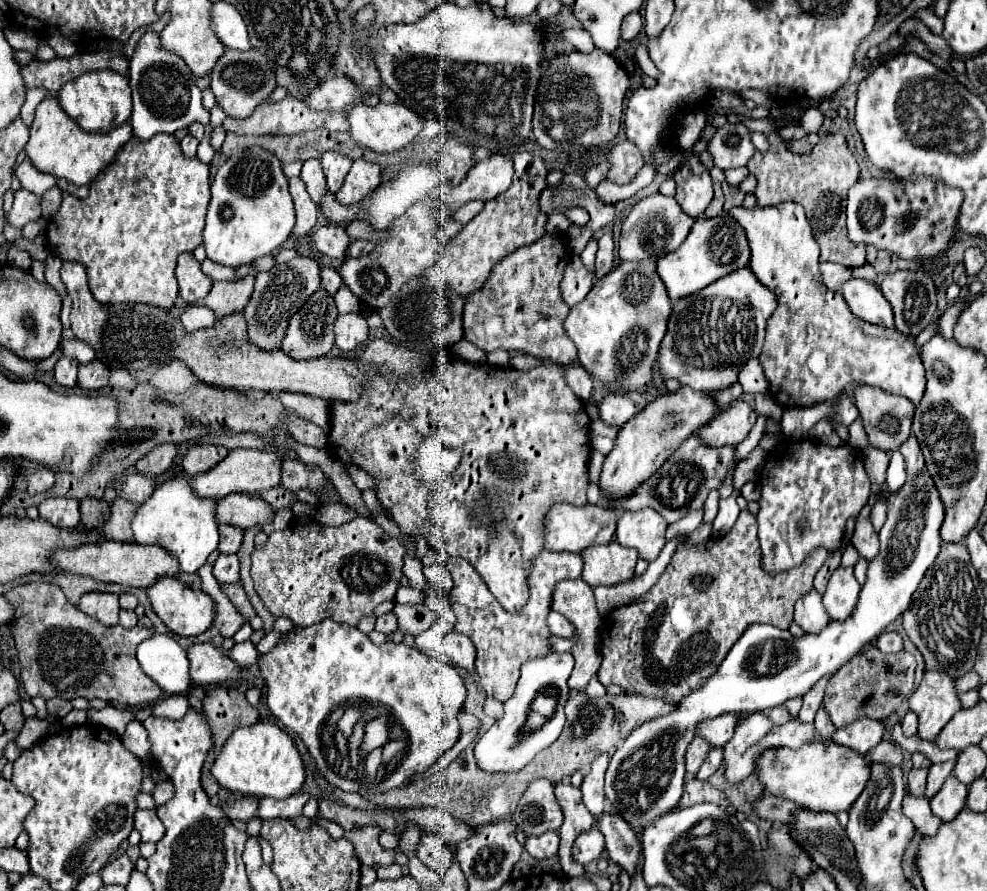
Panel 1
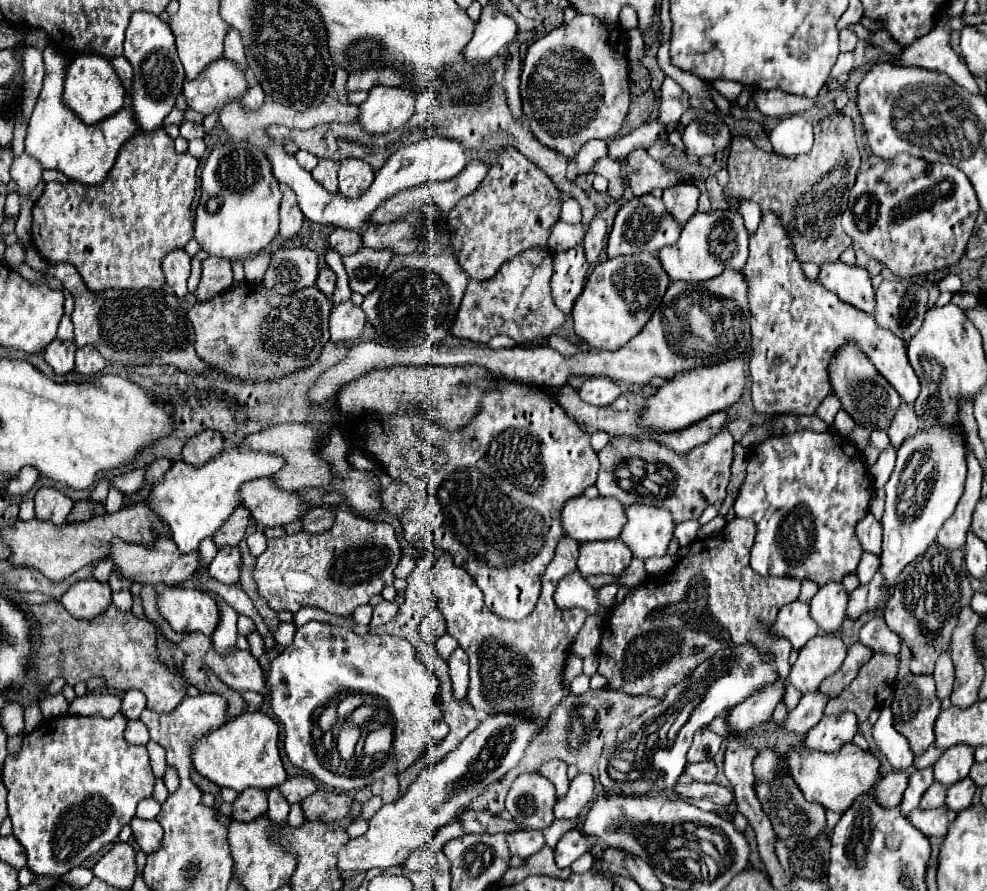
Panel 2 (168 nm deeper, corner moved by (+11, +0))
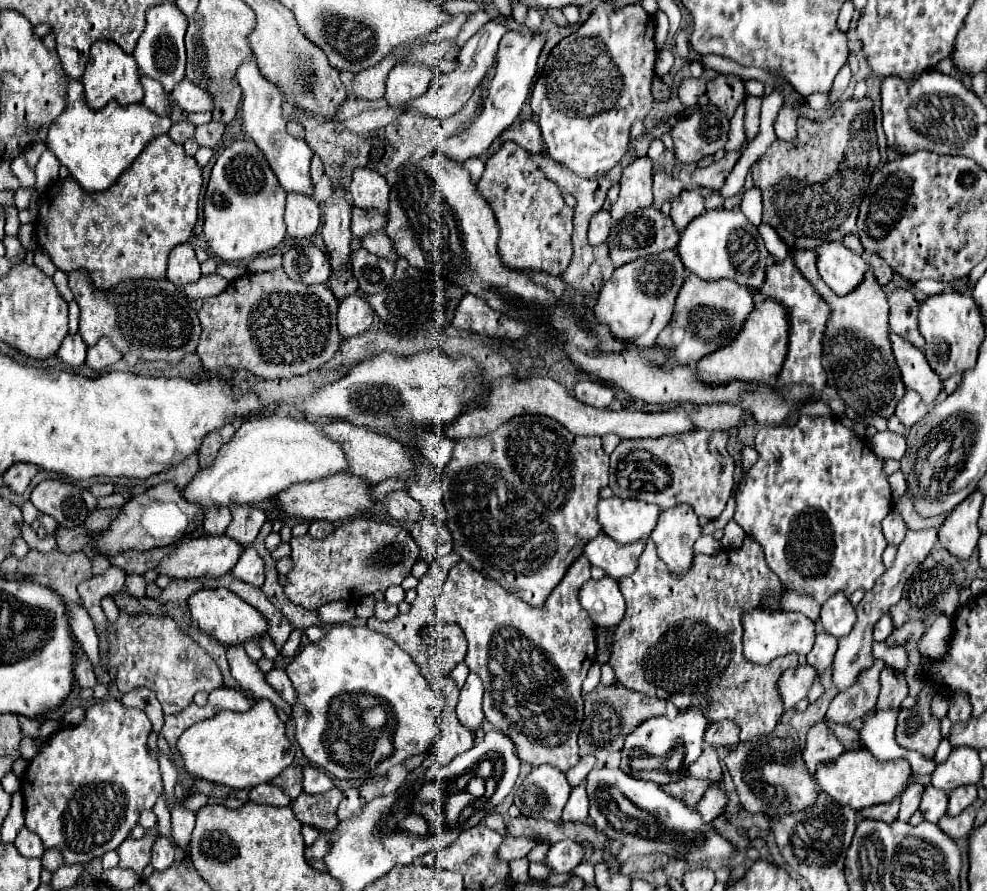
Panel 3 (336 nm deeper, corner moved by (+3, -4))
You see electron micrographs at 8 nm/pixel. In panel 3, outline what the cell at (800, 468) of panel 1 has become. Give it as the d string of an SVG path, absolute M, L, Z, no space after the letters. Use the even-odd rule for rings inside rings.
M803 415L795 425L763 427L755 443L759 459L751 469L741 473L733 519L763 547L767 565L779 575L781 585L809 595L815 601L817 595L831 597L843 591L851 597L857 589L873 589L875 581L885 571L881 555L887 541L881 533L881 521L891 511L893 503L883 459L873 453L865 439L859 439L835 417Z

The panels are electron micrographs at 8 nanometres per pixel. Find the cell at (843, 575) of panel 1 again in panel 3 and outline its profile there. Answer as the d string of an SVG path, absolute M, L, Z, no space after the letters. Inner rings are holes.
M835 593L821 605L821 623L833 637L845 637L855 625L855 609L843 593Z

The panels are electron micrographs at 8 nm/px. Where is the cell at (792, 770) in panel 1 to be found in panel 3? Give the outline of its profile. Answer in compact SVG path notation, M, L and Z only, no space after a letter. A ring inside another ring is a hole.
M863 747L851 749L851 751L843 751L835 761L819 763L817 765L817 773L815 773L817 783L821 785L821 789L829 797L839 801L841 805L853 807L855 811L895 799L911 783L911 777L913 777L911 765L907 765L905 759L879 761L879 759L873 757L871 751L867 751Z

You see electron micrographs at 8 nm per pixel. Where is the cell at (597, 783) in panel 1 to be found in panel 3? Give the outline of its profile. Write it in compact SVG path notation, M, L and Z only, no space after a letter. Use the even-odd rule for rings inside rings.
M585 783L571 789L571 797L563 809L561 821L587 821L589 819L589 799L585 791Z

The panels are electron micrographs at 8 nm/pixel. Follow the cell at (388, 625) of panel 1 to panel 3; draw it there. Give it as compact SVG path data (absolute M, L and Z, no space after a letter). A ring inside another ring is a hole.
M375 601L375 617L377 619L391 619L399 613L397 605L391 605L387 601Z

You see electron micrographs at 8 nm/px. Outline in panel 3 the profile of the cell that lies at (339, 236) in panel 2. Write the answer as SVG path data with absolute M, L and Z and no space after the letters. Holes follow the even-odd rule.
M375 231L375 233L367 233L363 239L363 247L377 255L377 257L391 257L393 255L393 241L387 237L385 231Z

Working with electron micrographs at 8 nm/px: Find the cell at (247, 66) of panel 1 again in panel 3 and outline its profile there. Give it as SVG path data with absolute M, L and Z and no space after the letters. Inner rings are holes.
M183 79L173 91L171 91L171 97L173 101L183 109L183 111L189 111L189 113L195 113L195 111L211 111L211 95L203 89L199 89L197 85L193 85L191 81Z

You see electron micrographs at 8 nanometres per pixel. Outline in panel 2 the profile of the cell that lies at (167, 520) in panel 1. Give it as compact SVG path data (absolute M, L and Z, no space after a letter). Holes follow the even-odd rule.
M223 449L215 459L207 461L203 467L195 469L183 461L175 461L173 467L159 479L149 493L147 505L171 531L177 549L187 555L199 547L207 537L213 537L223 521L239 505L239 485L251 479L267 477L283 467L283 459L269 453Z

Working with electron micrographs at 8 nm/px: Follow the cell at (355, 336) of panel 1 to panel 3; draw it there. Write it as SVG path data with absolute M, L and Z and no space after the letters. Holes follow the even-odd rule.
M357 293L349 295L339 303L339 315L337 315L339 333L343 337L353 337L357 333L363 333L371 327L373 317L375 311L363 297L359 297Z

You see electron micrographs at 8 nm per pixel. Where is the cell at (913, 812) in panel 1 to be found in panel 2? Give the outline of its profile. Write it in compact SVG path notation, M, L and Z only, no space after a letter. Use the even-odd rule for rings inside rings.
M941 807L941 809L931 809L931 811L925 811L925 809L913 809L907 819L911 821L911 825L915 825L919 831L923 831L923 835L931 837L943 837L947 833L947 825L957 817L955 811L947 809L947 807Z

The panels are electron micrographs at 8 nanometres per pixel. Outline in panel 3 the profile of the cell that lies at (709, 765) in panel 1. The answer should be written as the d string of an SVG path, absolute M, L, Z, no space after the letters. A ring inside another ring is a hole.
M705 745L701 757L691 763L689 775L695 779L711 779L711 781L719 781L721 779L721 763L717 757L717 749L713 745Z

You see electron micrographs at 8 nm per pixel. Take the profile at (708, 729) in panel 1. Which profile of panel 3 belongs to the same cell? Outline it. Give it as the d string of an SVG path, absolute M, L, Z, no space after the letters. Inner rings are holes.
M797 665L795 669L787 669L779 679L779 693L785 709L797 705L803 697L807 697L809 687L817 679L817 669L813 665Z

